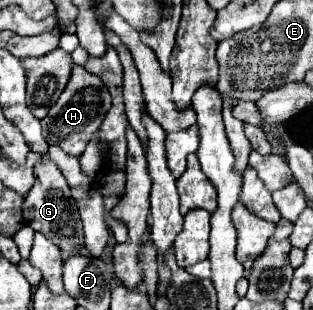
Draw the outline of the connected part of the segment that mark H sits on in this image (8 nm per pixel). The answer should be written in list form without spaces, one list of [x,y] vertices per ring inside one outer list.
[[[72,66],[72,76],[60,94],[58,102],[50,108],[48,116],[42,120],[42,136],[48,144],[60,146],[70,156],[80,156],[84,148],[88,146],[88,140],[92,140],[94,132],[100,128],[106,112],[110,110],[110,94],[104,86],[104,82],[86,72],[82,66]]]

